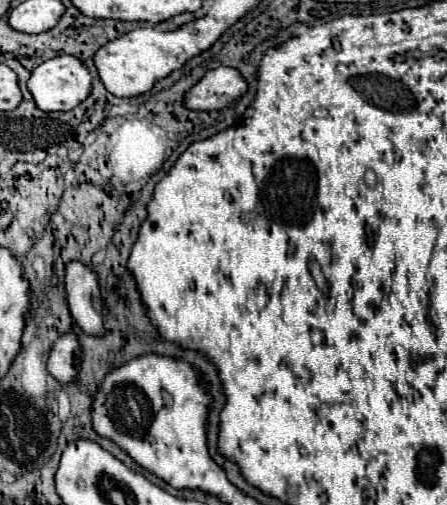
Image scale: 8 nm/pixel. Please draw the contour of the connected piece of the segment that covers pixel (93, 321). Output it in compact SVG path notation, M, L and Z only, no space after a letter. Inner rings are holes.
M70 261L66 265L64 287L68 297L68 311L76 325L88 335L102 335L102 299L96 275L82 263Z

